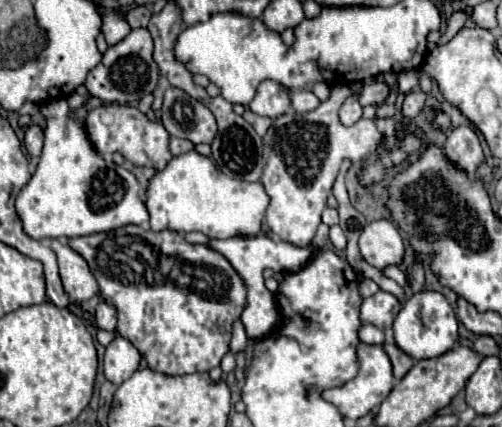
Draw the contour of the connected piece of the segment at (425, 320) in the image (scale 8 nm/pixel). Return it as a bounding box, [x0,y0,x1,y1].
[394,292,458,360]

